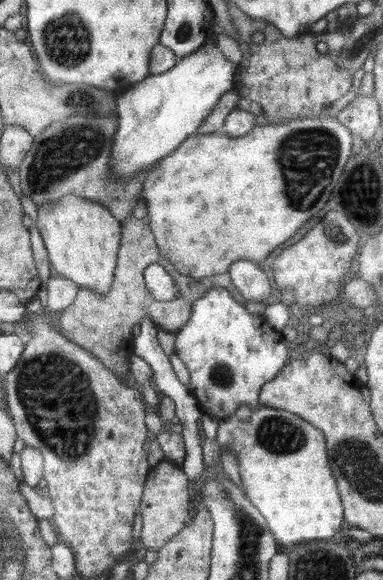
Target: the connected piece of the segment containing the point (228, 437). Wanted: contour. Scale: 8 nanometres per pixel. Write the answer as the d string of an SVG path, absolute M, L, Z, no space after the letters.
M260 405L245 421L237 419L236 414L220 419L216 442L221 447L227 446L236 455L247 497L267 519L273 537L281 545L293 545L309 539L329 539L339 533L344 520L343 505L331 477L325 453L325 435L317 427L290 411Z

